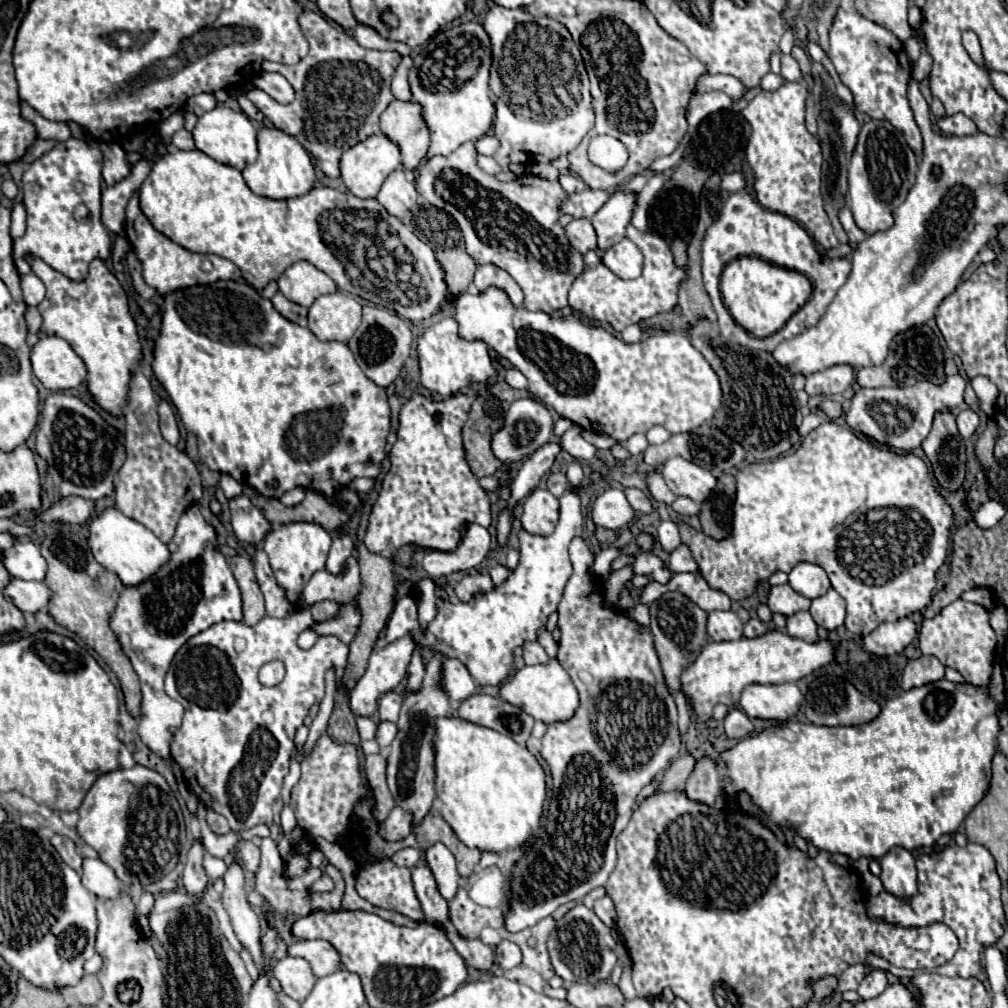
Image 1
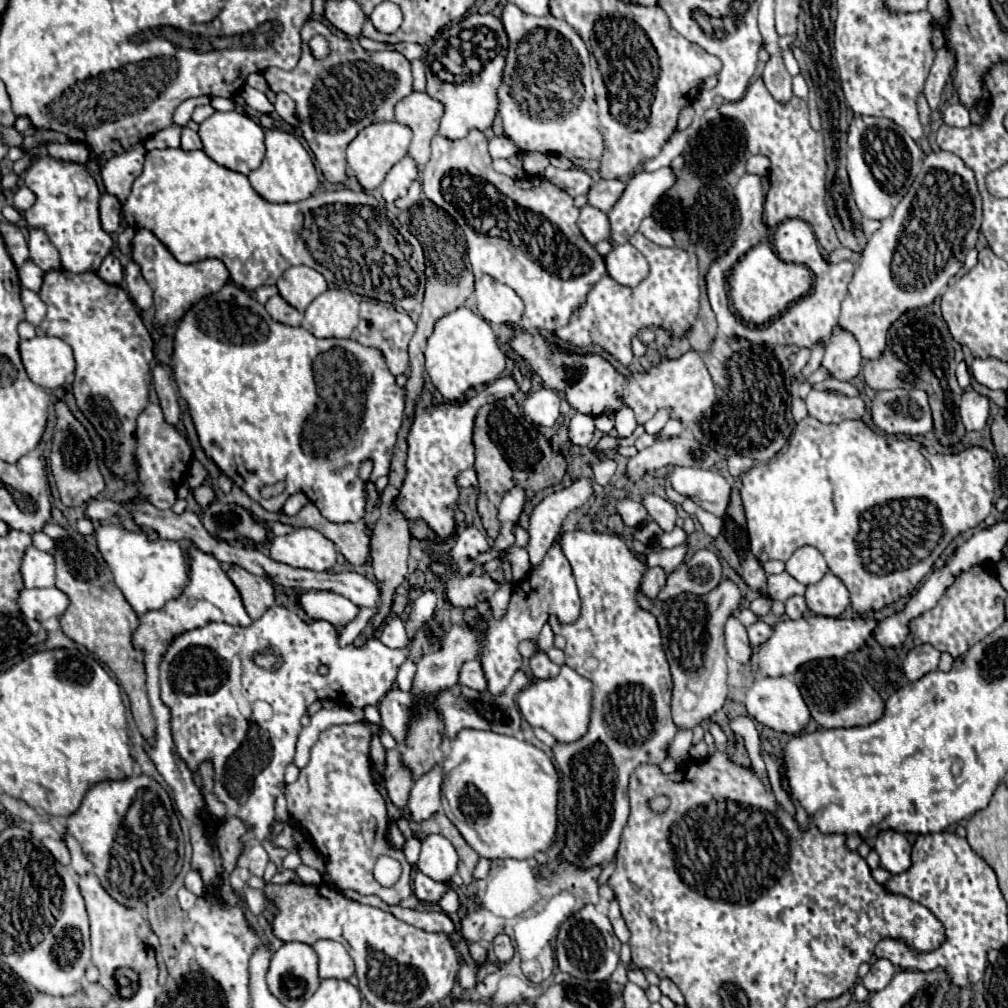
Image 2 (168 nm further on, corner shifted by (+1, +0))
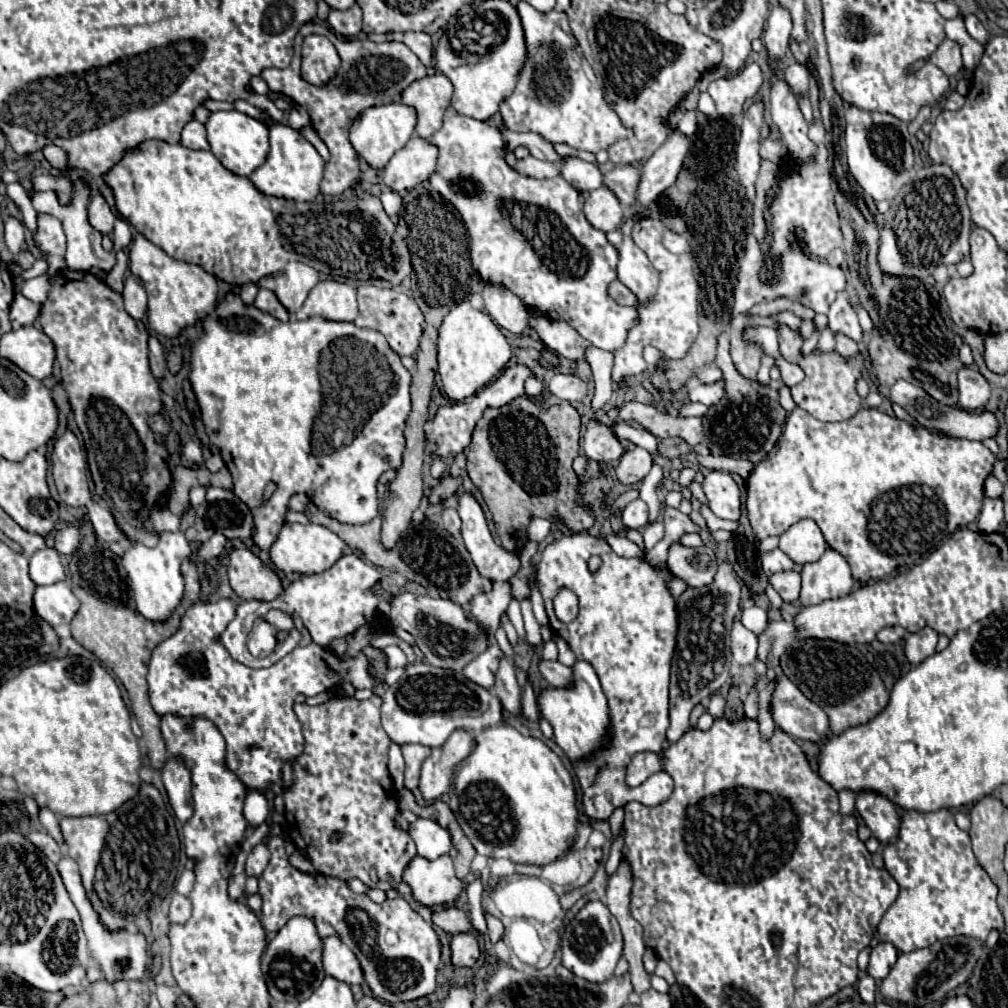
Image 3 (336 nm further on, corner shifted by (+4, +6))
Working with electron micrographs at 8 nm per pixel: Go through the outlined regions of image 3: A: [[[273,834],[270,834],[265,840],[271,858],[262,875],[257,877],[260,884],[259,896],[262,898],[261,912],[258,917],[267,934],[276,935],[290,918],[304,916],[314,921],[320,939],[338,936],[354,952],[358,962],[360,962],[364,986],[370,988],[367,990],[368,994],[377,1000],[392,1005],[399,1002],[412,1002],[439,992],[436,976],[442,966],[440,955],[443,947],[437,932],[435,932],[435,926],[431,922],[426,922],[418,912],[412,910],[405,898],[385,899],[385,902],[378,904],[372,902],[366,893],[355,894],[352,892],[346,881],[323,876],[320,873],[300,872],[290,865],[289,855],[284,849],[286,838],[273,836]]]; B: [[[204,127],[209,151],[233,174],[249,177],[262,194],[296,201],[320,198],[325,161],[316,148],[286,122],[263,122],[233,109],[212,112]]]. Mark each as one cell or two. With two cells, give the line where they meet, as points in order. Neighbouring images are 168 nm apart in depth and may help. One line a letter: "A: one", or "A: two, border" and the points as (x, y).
A: one
B: two, border (268, 122), (268, 150), (265, 160), (249, 174), (249, 177)

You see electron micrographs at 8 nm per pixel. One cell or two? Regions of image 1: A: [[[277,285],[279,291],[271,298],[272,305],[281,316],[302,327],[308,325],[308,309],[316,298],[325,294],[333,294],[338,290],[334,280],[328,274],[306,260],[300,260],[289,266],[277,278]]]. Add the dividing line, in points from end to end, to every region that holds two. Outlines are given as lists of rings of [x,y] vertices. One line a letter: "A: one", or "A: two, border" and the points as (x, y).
A: two, border (278, 291), (281, 291), (289, 299), (303, 305), (307, 309)

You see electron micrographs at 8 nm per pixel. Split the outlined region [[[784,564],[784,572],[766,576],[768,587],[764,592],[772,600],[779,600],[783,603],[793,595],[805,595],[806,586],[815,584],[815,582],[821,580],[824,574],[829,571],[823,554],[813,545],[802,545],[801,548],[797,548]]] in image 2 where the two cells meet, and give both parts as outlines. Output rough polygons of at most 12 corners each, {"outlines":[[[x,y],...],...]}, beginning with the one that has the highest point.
{"outlines":[[[813,545],[797,548],[785,571],[805,587],[829,571]],[[786,571],[766,576],[764,593],[785,603],[793,595],[805,595],[805,584]]]}

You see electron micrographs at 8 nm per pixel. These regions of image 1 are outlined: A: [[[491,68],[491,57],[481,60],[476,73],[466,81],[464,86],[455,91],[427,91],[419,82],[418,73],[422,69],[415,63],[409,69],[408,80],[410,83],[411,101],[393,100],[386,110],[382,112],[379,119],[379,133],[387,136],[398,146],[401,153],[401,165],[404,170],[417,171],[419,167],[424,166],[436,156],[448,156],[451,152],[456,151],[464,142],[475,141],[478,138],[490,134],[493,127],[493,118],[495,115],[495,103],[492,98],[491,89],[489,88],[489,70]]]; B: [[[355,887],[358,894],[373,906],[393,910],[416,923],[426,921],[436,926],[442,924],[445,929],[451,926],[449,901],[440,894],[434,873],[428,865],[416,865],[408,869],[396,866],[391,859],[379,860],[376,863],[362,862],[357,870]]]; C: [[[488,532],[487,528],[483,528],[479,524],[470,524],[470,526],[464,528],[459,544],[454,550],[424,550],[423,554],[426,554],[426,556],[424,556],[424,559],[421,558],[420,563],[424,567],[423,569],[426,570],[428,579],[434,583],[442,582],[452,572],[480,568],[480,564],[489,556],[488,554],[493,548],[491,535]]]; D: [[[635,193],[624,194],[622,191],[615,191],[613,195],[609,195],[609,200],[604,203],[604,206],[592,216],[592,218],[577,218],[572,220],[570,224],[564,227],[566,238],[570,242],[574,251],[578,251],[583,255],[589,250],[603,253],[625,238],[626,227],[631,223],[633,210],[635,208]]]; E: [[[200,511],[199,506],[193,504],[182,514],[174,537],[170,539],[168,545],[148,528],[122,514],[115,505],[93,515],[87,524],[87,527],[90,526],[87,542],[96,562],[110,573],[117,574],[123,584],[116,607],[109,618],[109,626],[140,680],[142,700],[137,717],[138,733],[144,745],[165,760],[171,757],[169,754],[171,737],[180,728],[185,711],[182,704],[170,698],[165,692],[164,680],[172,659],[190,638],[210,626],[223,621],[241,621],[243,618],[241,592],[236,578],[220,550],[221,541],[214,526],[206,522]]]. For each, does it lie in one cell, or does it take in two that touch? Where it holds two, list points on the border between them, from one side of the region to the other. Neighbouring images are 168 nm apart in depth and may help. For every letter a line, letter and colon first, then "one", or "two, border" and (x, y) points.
A: two, border (411, 102), (421, 108), (422, 122), (429, 136), (429, 144), (419, 166)
B: two, border (411, 869), (410, 879), (413, 890), (425, 920)
C: one
D: two, border (589, 219), (596, 237), (597, 250)
E: two, border (168, 545), (168, 559), (152, 575), (139, 583), (123, 587)

